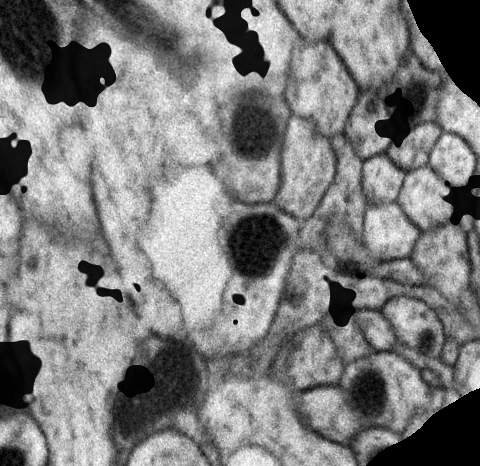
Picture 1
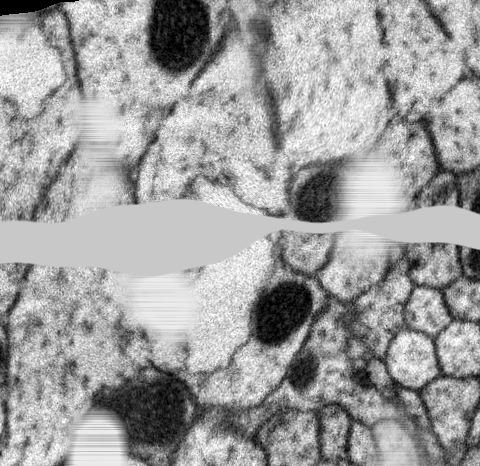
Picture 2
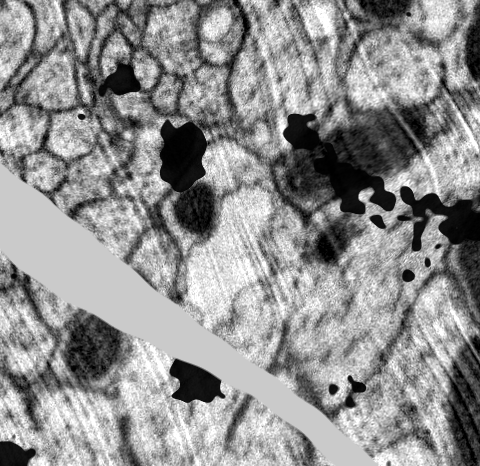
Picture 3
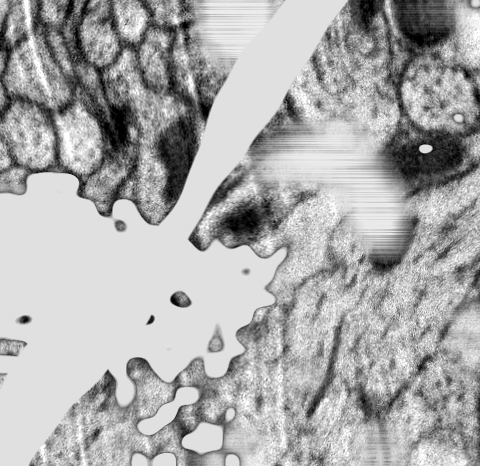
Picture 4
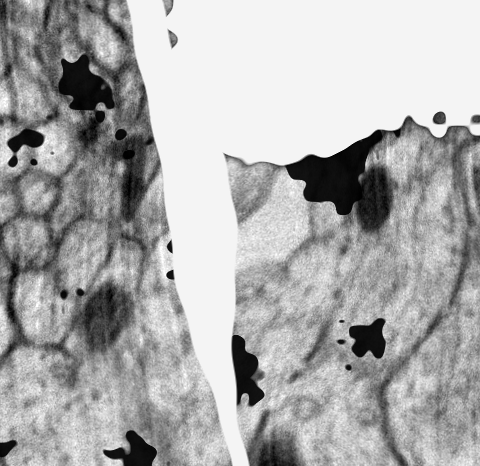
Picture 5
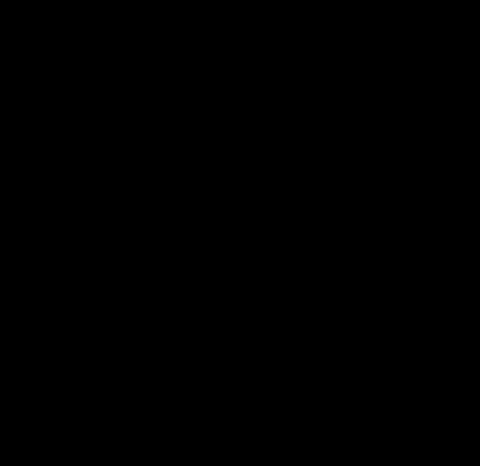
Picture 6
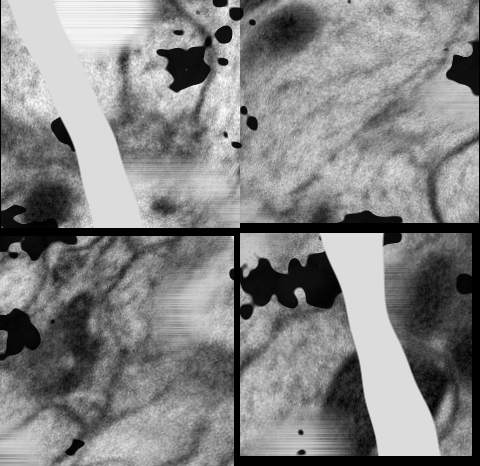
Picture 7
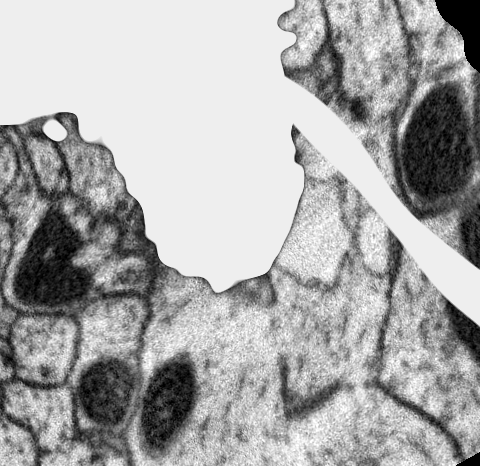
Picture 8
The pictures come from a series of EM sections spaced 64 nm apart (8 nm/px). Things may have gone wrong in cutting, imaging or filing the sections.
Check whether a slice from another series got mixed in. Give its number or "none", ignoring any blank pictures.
none

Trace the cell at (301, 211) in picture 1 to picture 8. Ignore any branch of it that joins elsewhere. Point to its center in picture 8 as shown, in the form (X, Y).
(44, 347)

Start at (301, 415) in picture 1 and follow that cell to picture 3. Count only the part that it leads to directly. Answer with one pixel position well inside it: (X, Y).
(224, 53)

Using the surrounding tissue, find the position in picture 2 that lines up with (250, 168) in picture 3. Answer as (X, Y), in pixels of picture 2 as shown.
(223, 381)

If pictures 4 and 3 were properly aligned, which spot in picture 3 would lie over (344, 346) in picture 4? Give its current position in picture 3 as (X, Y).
(285, 352)

